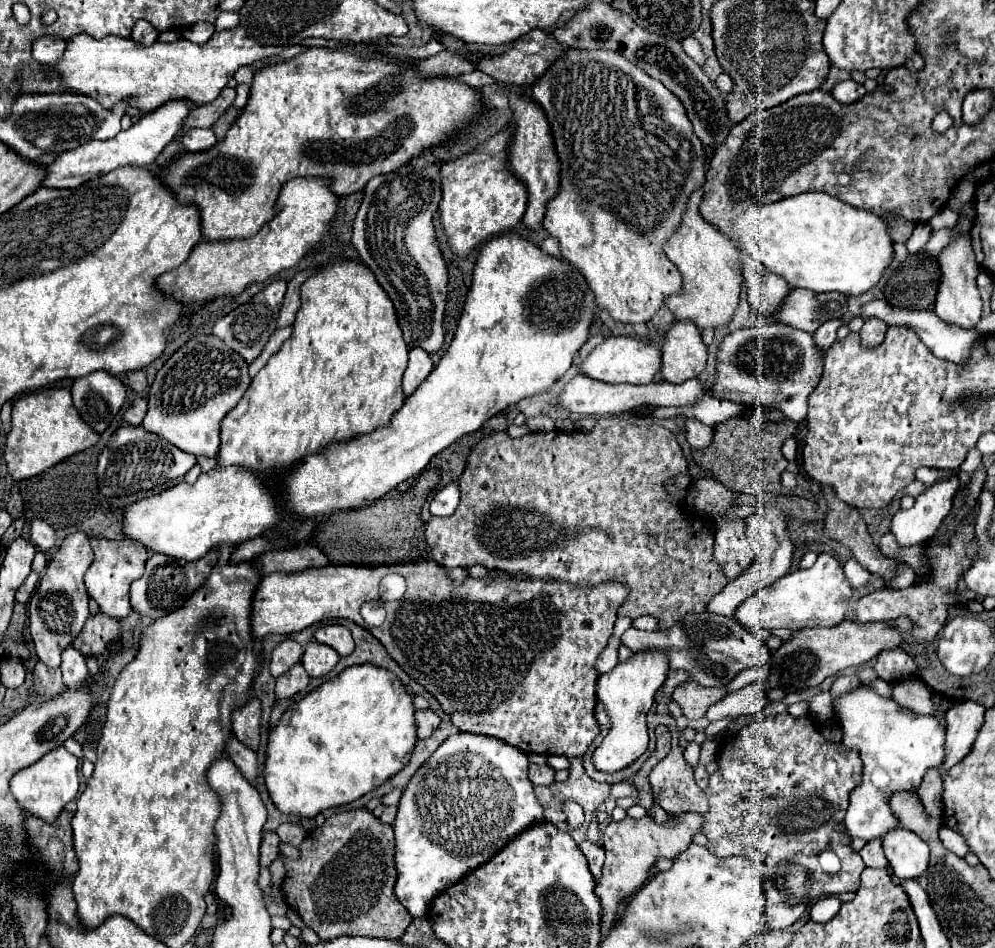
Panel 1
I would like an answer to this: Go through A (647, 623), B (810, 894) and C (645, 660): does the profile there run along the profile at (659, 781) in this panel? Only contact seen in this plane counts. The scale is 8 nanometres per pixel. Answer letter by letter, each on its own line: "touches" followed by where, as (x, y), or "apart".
A: apart
B: touches (707, 801)
C: touches (646, 719)

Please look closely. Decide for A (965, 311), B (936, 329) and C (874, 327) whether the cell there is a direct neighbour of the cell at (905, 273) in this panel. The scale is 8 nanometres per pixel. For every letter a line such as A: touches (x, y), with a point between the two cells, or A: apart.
A: touches (939, 280)
B: touches (905, 308)
C: apart

